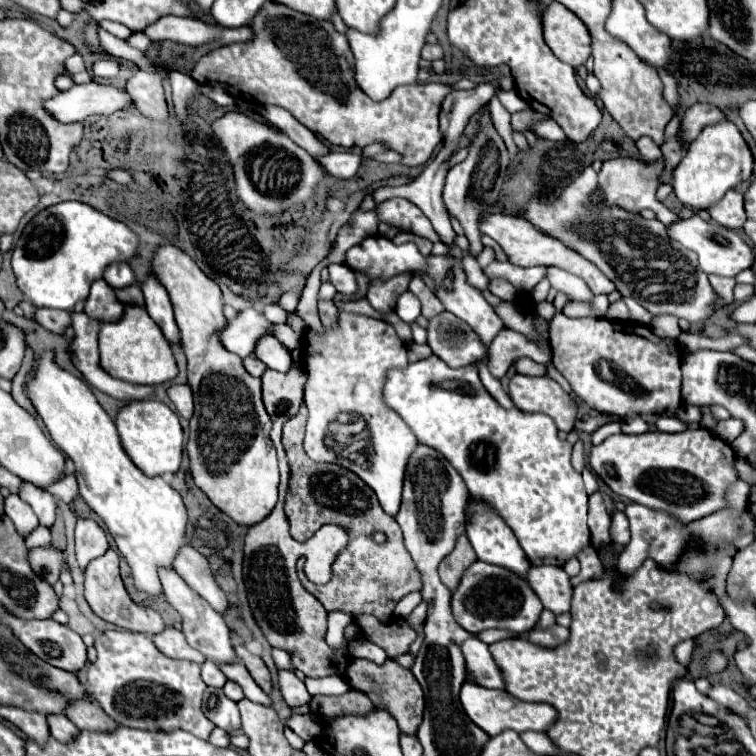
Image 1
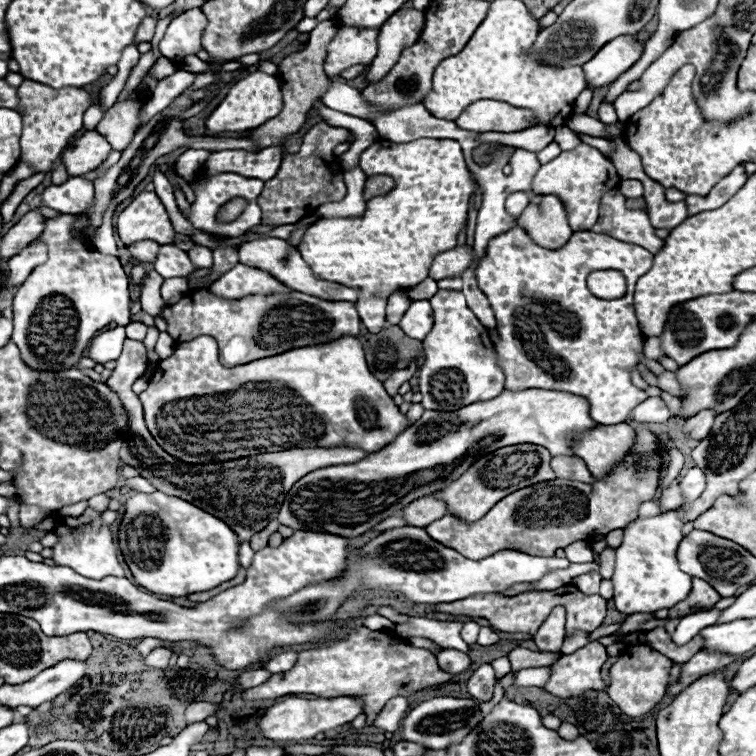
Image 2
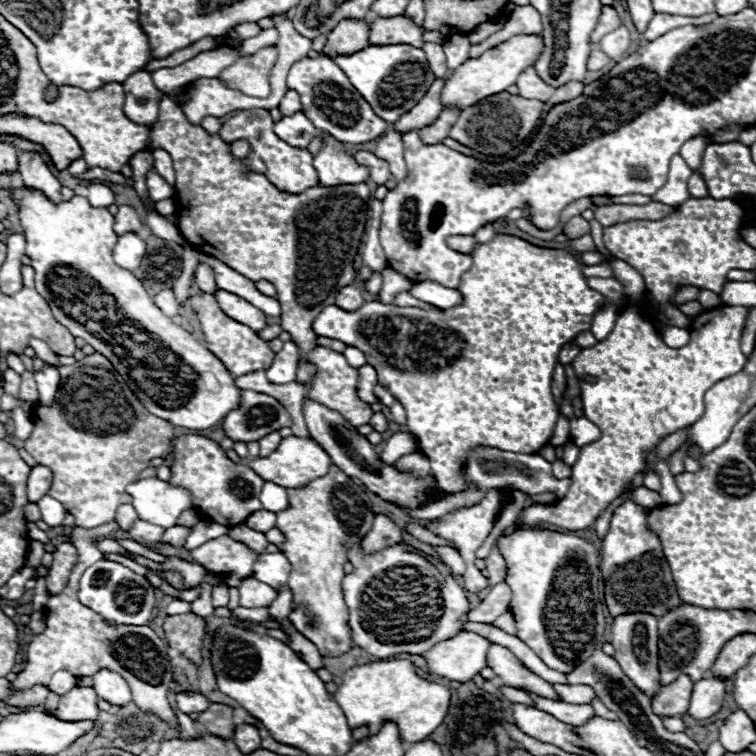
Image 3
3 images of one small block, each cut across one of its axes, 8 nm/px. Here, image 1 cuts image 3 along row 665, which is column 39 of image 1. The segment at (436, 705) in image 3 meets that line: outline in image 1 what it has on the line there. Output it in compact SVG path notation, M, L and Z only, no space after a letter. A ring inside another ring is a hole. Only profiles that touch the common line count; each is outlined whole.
M50 352L42 354L28 382L28 398L42 416L56 446L74 460L80 496L106 522L120 554L132 570L134 586L152 598L164 600L158 570L172 568L180 548L186 546L188 514L182 496L164 478L150 478L134 466L130 456L124 454L126 450L122 450L112 418L96 402L88 384L58 368Z

